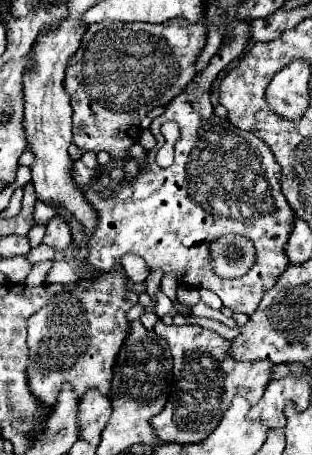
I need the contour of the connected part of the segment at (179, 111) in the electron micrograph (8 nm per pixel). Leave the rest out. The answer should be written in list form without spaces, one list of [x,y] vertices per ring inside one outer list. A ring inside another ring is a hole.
[[[232,21],[224,39],[226,37],[234,37],[230,41],[232,45],[220,49],[210,59],[210,65],[152,121],[150,131],[156,137],[156,147],[148,151],[146,167],[138,171],[136,179],[124,179],[118,189],[108,185],[104,191],[98,191],[96,185],[100,179],[80,187],[86,201],[98,213],[96,229],[90,235],[86,235],[82,225],[62,205],[54,203],[52,207],[66,217],[76,245],[88,251],[88,263],[96,271],[108,273],[124,255],[134,253],[146,261],[150,271],[162,269],[164,273],[172,273],[178,283],[210,289],[222,299],[224,307],[252,315],[264,291],[268,291],[290,265],[284,247],[296,217],[282,195],[282,169],[270,153],[270,147],[256,135],[236,129],[228,119],[214,115],[210,85],[216,75],[244,51],[248,43],[248,21]],[[164,121],[176,121],[182,133],[174,145],[174,163],[166,169],[158,167],[154,159],[156,151],[164,145],[160,133]],[[228,233],[238,233],[256,247],[256,263],[246,275],[236,279],[218,277],[208,259],[210,243]]]

